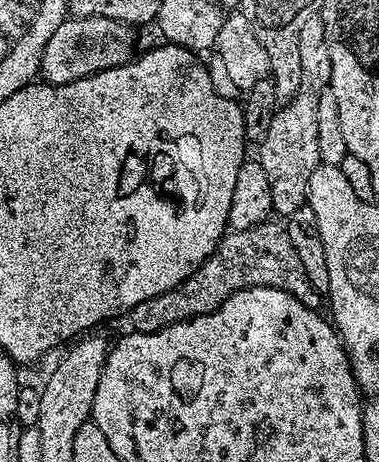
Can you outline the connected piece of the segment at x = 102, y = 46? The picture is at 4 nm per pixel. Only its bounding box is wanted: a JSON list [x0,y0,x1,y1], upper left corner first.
[40,16,134,84]

